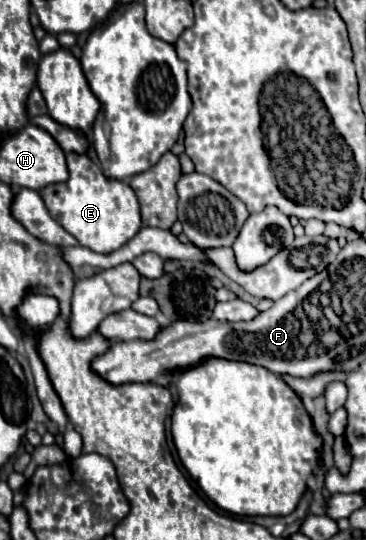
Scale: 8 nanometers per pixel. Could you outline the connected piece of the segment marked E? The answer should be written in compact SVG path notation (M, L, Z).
M68 153L70 177L64 183L48 185L40 191L52 217L72 233L82 247L88 247L100 255L110 255L126 245L142 227L140 205L126 181L104 177L102 169L86 155Z

